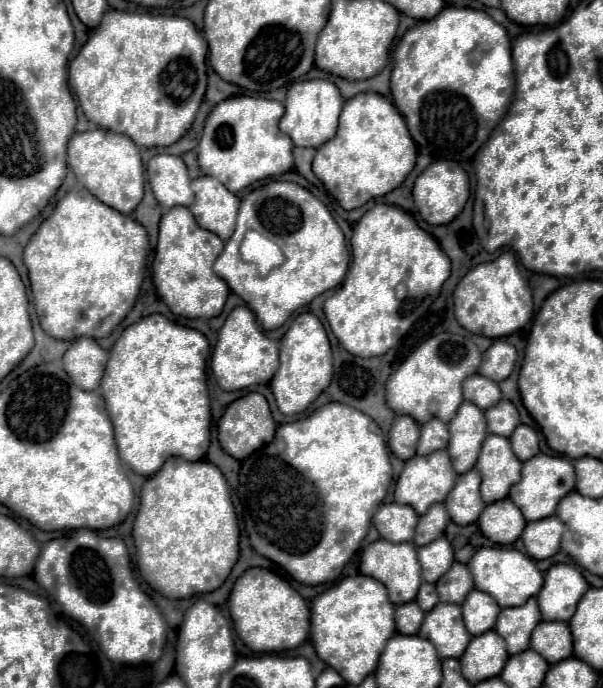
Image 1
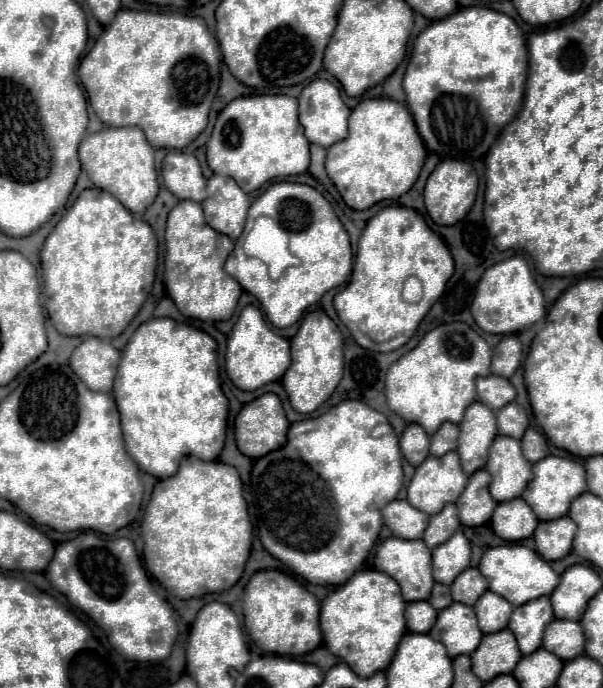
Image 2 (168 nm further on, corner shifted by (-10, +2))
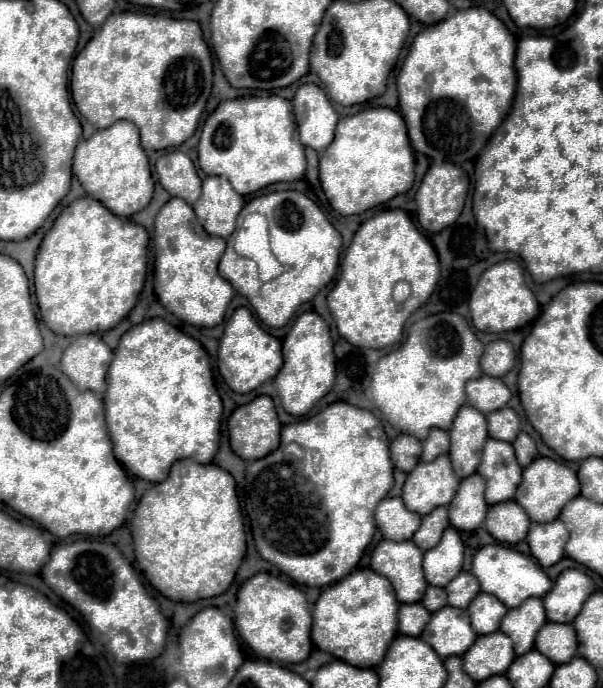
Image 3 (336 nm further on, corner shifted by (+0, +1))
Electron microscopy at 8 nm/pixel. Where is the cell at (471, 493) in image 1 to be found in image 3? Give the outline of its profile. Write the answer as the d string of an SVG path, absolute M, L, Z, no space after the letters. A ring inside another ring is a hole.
M472 474L460 482L460 488L448 506L450 524L456 530L472 532L484 522L488 512L488 504L484 500L484 488L486 484L480 478L480 474Z

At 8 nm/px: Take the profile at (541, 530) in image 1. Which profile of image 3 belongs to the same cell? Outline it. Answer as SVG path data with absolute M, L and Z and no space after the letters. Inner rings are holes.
M562 520L546 522L546 524L532 524L528 532L528 544L532 556L538 560L542 568L556 564L564 556L564 546L568 542L568 530Z

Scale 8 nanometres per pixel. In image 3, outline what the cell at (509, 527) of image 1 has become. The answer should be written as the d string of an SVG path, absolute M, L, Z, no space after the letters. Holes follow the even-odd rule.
M514 500L490 506L484 528L502 544L518 544L526 538L530 526L528 514Z

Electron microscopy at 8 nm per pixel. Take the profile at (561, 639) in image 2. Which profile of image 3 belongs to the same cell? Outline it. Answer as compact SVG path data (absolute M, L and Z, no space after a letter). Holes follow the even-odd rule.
M546 622L536 636L536 650L552 658L554 664L570 662L576 656L576 632L570 624Z

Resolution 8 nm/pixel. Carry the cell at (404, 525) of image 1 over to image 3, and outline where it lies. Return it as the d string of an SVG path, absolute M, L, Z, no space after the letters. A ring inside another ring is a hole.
M384 498L376 508L376 526L388 540L410 540L420 522L420 514L412 514L402 498Z

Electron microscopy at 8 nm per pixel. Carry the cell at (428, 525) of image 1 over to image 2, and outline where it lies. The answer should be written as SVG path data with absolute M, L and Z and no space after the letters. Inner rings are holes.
M450 503L440 513L436 513L436 515L430 517L430 525L424 531L422 541L430 549L434 549L440 543L444 543L446 539L450 539L450 535L456 533L458 529L460 529L460 521L458 521L458 515L456 515L456 505Z

